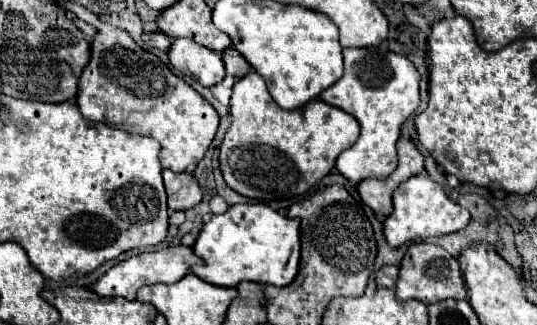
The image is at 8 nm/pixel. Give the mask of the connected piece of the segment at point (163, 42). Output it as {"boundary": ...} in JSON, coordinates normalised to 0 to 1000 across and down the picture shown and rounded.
{"boundary":[[[291,95],[291,102],[268,102],[264,120],[268,120],[272,138],[291,145],[291,151],[302,151],[302,157],[313,157],[317,138],[320,138],[320,120],[313,108],[298,102],[298,95]]]}

